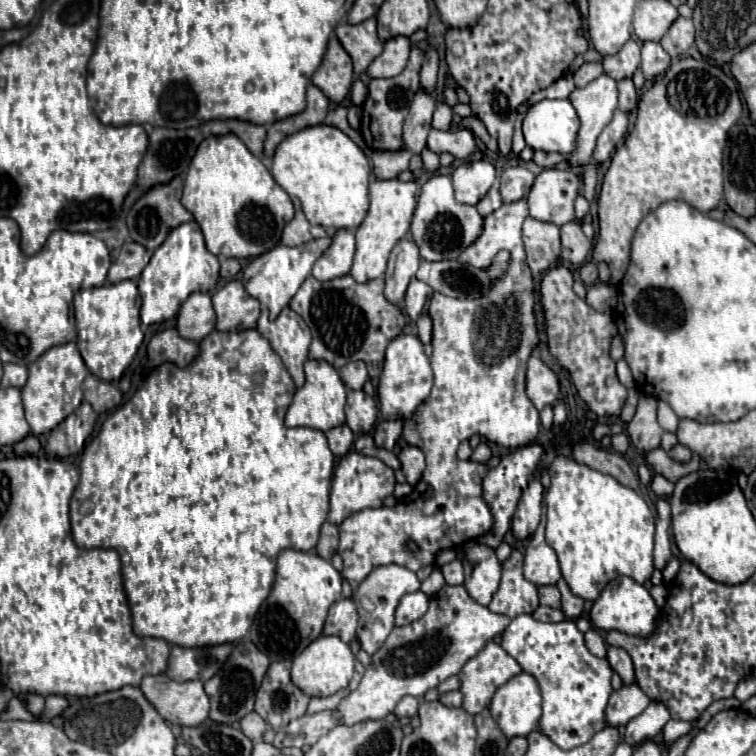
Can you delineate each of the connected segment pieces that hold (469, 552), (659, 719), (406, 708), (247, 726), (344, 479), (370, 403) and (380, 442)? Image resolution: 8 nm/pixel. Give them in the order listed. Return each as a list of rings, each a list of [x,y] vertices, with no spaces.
[[[470,540],[464,544],[462,562],[466,572],[464,588],[478,604],[488,606],[494,592],[498,590],[502,572],[502,564],[496,558],[496,550],[478,540]]]
[[[650,702],[642,714],[638,714],[626,724],[624,742],[634,748],[646,740],[652,740],[658,732],[662,732],[668,720],[670,720],[668,708],[662,702]]]
[[[404,696],[404,698],[398,702],[398,706],[394,708],[394,714],[414,718],[414,716],[418,714],[418,706],[420,706],[420,700],[418,700],[418,698],[414,698],[414,696]]]
[[[250,712],[246,714],[242,720],[240,720],[240,728],[242,732],[252,740],[252,742],[260,742],[262,740],[262,734],[266,732],[268,724],[256,714],[256,712]]]
[[[348,452],[338,460],[334,480],[332,480],[332,492],[330,492],[330,524],[342,524],[350,514],[360,512],[364,508],[380,508],[384,504],[384,498],[394,492],[396,478],[394,470],[388,468],[384,462],[372,456],[362,456],[358,452]]]
[[[348,390],[346,402],[346,424],[354,434],[366,434],[374,428],[378,418],[378,406],[374,398],[362,390]]]
[[[382,420],[374,430],[374,442],[378,448],[392,450],[396,440],[402,434],[402,422],[400,420]]]

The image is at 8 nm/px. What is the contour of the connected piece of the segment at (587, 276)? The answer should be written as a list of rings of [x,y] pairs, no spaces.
[[[586,262],[580,270],[580,278],[584,280],[586,286],[592,286],[594,282],[598,282],[598,268],[594,262]]]

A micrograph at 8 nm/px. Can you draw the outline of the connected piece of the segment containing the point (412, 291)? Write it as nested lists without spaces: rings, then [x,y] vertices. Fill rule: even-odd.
[[[416,278],[410,282],[408,292],[406,292],[406,300],[404,300],[404,310],[410,316],[410,320],[416,320],[424,312],[432,294],[434,294],[434,290],[426,282],[420,282]]]

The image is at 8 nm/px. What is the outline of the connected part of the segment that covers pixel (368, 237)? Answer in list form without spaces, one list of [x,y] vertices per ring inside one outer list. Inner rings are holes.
[[[372,180],[370,182],[370,210],[356,232],[358,248],[356,248],[354,266],[350,272],[354,280],[366,282],[366,280],[384,276],[392,248],[408,234],[410,220],[416,208],[416,190],[418,190],[416,182],[400,182],[400,180]]]

